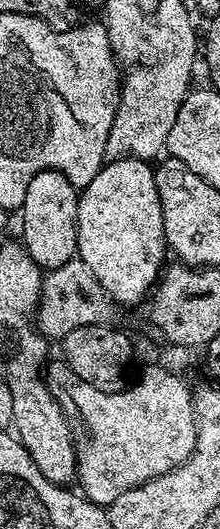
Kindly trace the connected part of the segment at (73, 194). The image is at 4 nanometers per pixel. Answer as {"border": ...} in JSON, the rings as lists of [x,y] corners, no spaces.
{"border":[[[41,171],[28,185],[26,196],[20,208],[20,214],[22,214],[22,239],[20,239],[20,243],[26,248],[26,252],[32,257],[36,266],[43,269],[55,269],[77,256],[79,198],[79,192],[68,181],[68,177],[64,177],[59,171]]]}

